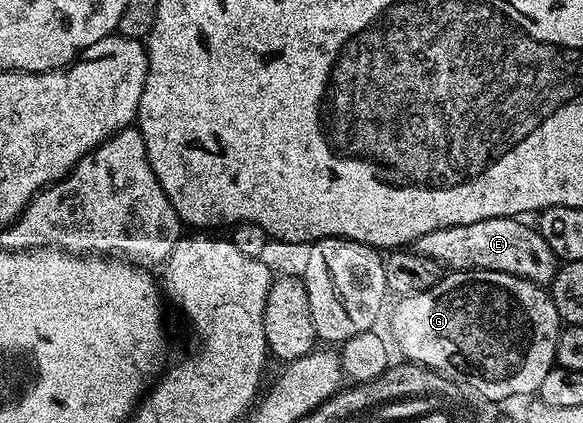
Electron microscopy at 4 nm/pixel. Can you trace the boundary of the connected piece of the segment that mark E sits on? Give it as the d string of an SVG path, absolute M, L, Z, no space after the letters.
M519 217L478 220L465 226L438 228L422 236L414 244L416 253L431 256L441 267L454 270L497 270L510 276L530 280L545 288L551 287L558 269L556 253L546 244L535 225L527 226Z

